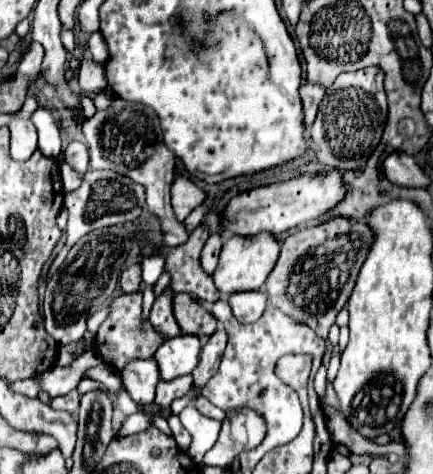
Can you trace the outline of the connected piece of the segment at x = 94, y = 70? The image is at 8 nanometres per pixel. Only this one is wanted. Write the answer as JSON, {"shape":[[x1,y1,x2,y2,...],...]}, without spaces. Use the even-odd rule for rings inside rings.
{"shape":[[89,45,83,47,83,59,81,59,81,67,79,67,79,85,83,89,83,93,97,93,103,87,107,87,105,81,105,63,97,63,91,57]]}

